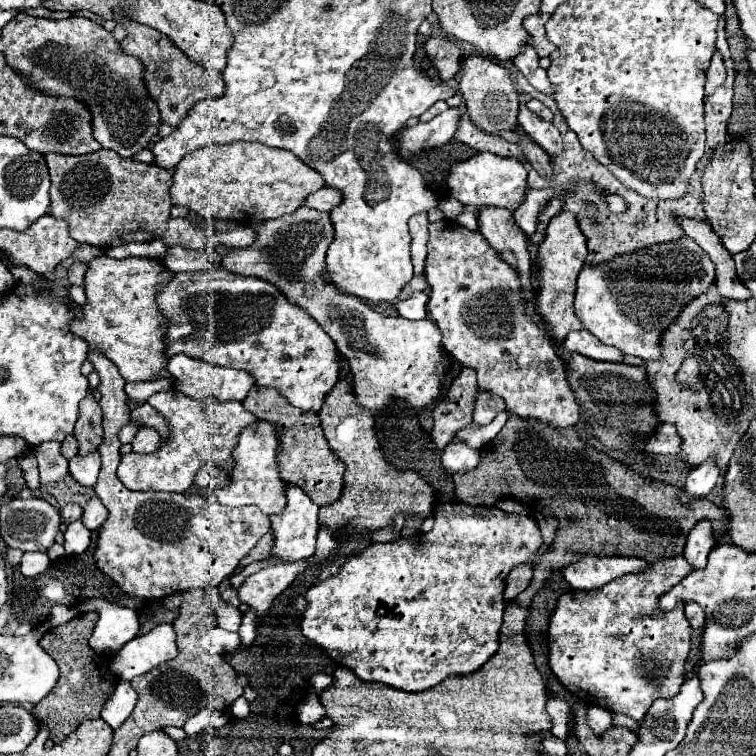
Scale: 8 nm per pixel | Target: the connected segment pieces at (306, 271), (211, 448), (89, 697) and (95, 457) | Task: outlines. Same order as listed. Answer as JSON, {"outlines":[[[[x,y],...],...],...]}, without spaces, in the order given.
{"outlines":[[[[303,206],[303,208],[297,208],[295,214],[291,212],[287,216],[275,218],[275,220],[263,220],[259,224],[253,224],[253,230],[255,230],[255,240],[247,248],[229,248],[229,252],[227,252],[223,246],[211,242],[211,244],[207,244],[207,250],[213,250],[213,248],[219,250],[221,258],[223,258],[221,266],[225,266],[229,272],[267,280],[269,284],[279,288],[279,292],[283,292],[291,304],[307,310],[307,314],[335,340],[337,350],[347,358],[359,404],[363,404],[375,416],[391,404],[391,398],[401,398],[409,404],[409,408],[421,410],[421,408],[433,404],[441,396],[441,382],[447,372],[449,360],[443,354],[441,330],[437,328],[437,324],[433,324],[433,320],[429,320],[429,318],[413,322],[413,320],[405,320],[401,316],[397,316],[397,318],[383,316],[383,314],[371,310],[359,298],[339,292],[327,280],[325,252],[333,240],[333,226],[331,226],[331,218],[327,212],[319,212],[319,210],[311,210],[311,208]]],[[[171,388],[167,392],[157,392],[149,398],[149,404],[165,418],[165,424],[169,428],[169,442],[161,446],[159,450],[151,454],[127,454],[121,456],[121,464],[117,470],[119,480],[129,488],[129,490],[165,490],[165,492],[185,492],[203,468],[203,464],[215,462],[225,474],[231,474],[233,456],[231,452],[235,450],[235,444],[239,442],[239,432],[251,424],[255,424],[255,416],[243,408],[241,402],[231,400],[231,402],[217,402],[217,400],[195,400],[191,396],[183,396],[183,392]]],[[[83,614],[83,616],[77,616],[77,620],[51,628],[41,640],[41,646],[59,664],[61,678],[59,678],[57,686],[53,688],[53,692],[45,700],[35,704],[35,708],[31,712],[35,714],[37,720],[49,724],[49,730],[51,730],[49,738],[55,744],[61,744],[73,730],[77,730],[77,726],[81,722],[99,718],[99,712],[101,712],[105,700],[109,698],[109,694],[115,690],[115,686],[119,682],[119,678],[109,670],[113,656],[99,654],[89,646],[89,636],[93,632],[93,626],[95,626],[93,614]]],[[[91,450],[85,456],[77,454],[69,460],[69,474],[83,486],[95,486],[100,467],[101,456],[99,456],[99,450]]]]}

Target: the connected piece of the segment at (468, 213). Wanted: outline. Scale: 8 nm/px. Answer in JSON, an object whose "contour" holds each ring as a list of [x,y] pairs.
{"contour":[[[465,206],[465,212],[457,218],[457,222],[469,230],[479,230],[479,224],[477,224],[477,216],[475,216],[475,210],[477,208],[467,208]]]}

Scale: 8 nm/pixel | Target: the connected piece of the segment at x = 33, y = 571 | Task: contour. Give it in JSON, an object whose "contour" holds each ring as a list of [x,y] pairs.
{"contour":[[[27,552],[27,554],[23,554],[19,566],[25,576],[37,576],[37,574],[45,572],[49,568],[49,564],[51,564],[51,560],[49,560],[47,552]]]}

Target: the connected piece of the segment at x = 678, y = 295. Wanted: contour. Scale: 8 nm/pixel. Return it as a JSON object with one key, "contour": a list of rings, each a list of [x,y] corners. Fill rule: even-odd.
{"contour":[[[685,236],[677,242],[615,256],[597,266],[583,266],[577,280],[575,314],[603,344],[643,360],[657,360],[663,330],[689,300],[707,292],[713,280],[713,262],[701,260],[701,248]]]}

